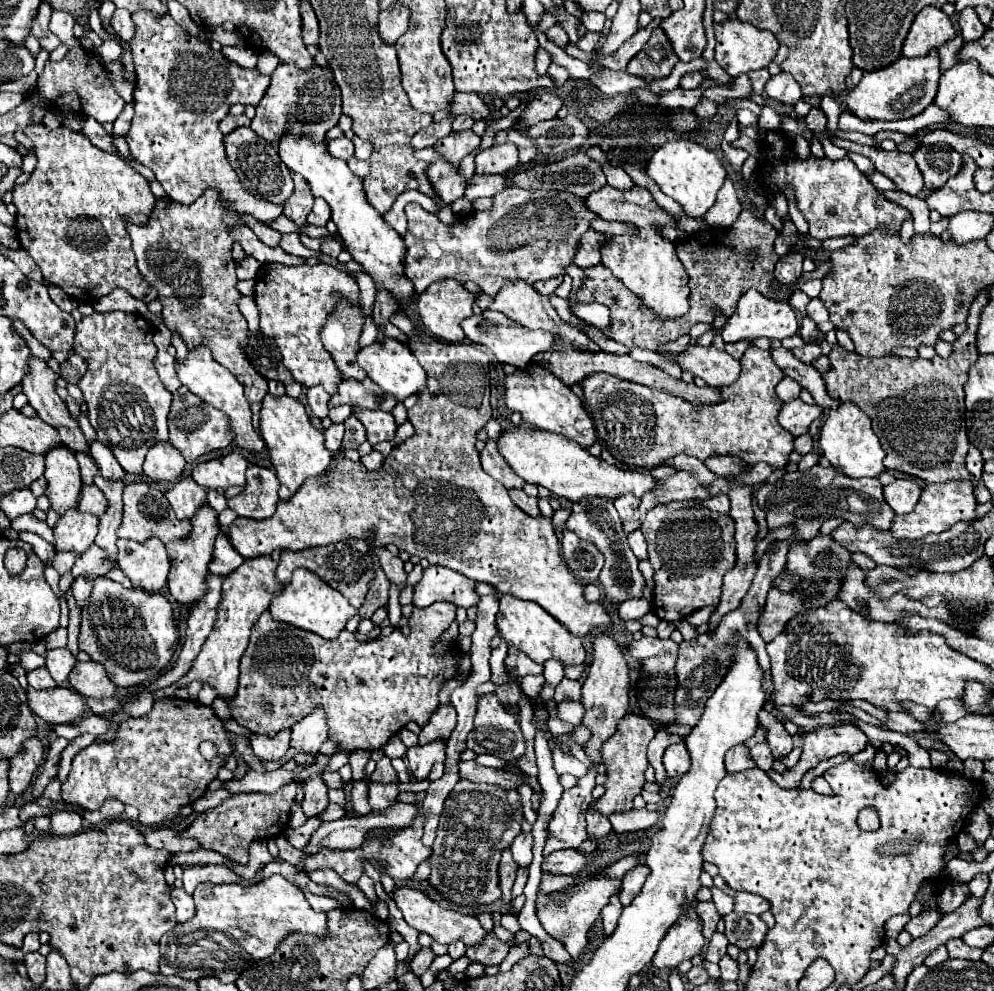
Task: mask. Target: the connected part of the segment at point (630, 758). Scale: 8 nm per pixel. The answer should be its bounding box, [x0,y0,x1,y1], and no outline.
[590,715,654,817]

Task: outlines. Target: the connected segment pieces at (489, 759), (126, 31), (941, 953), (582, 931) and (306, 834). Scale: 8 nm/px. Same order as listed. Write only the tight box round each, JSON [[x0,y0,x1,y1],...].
[[476,754,506,769],[110,9,134,41],[924,945,948,967],[536,879,620,961],[286,815,324,849]]

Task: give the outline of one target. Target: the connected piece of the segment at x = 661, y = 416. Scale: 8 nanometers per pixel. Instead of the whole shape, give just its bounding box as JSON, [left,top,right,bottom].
[580,347,794,469]

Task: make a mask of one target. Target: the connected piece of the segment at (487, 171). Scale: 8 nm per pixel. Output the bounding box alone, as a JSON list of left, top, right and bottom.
[476,143,518,175]

